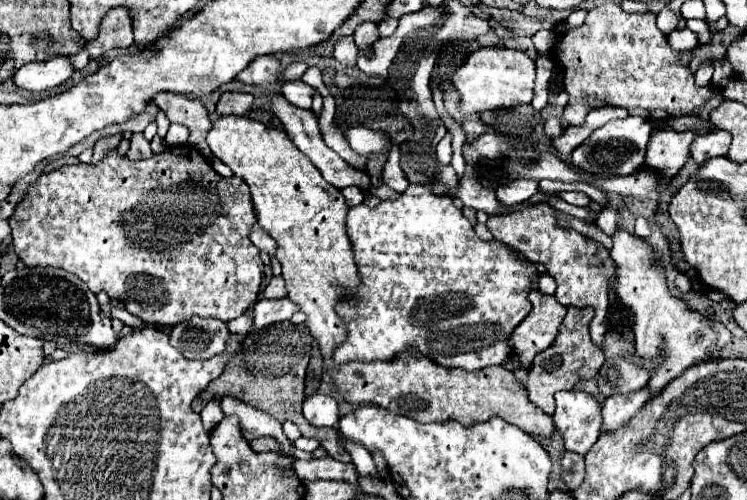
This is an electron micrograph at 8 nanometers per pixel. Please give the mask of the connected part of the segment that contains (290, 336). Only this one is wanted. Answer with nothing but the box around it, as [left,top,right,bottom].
[205,322,351,462]

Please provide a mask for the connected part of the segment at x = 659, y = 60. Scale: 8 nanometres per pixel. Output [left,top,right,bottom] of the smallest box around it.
[555,2,719,126]

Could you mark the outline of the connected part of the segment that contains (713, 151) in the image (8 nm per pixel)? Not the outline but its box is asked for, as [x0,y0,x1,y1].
[691,130,731,164]

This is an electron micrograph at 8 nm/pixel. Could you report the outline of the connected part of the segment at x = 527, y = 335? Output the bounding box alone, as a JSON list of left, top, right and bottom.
[509,292,567,368]

